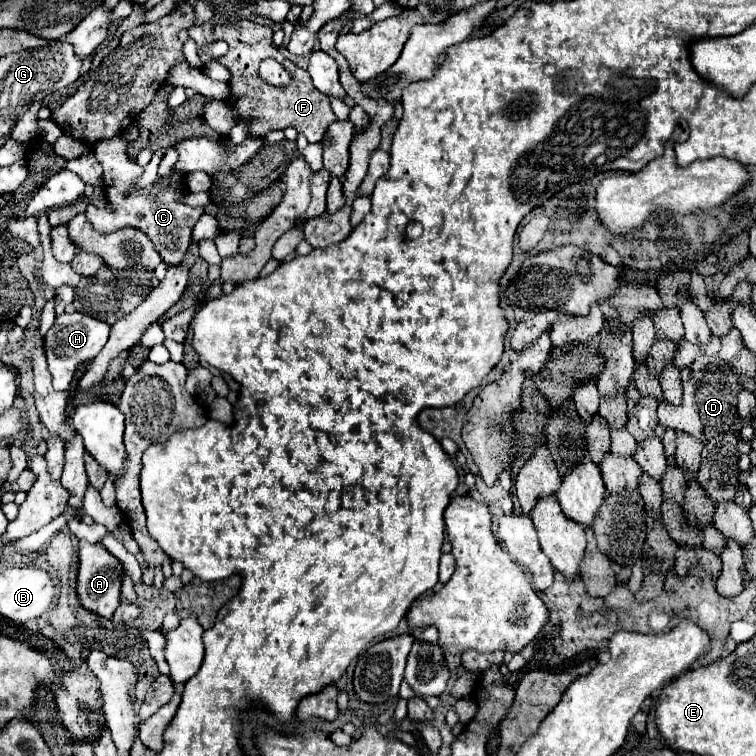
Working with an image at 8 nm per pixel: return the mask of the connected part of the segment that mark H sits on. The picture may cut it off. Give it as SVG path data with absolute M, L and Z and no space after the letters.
M72 312L72 314L60 314L56 316L54 326L48 330L48 334L44 336L44 352L46 352L46 360L48 360L48 370L54 378L54 388L56 390L68 390L70 382L74 378L74 372L78 368L78 364L92 360L102 346L108 340L108 332L110 326L102 320L96 320L88 314L80 314L80 312Z

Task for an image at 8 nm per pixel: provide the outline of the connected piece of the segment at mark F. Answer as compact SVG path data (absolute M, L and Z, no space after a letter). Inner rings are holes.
M240 20L228 26L214 26L214 34L216 40L224 40L228 44L228 54L222 56L220 62L232 72L232 80L228 84L230 86L228 102L236 112L236 124L246 122L248 118L256 118L252 124L248 124L248 132L258 138L262 138L270 130L282 130L286 126L292 126L298 132L302 132L308 138L308 142L320 142L326 128L336 120L330 108L330 100L314 88L310 74L306 70L278 56L278 50L272 46L272 28L248 20ZM264 58L274 58L274 60L278 58L278 62L290 72L292 82L286 88L270 86L260 78L258 68Z

